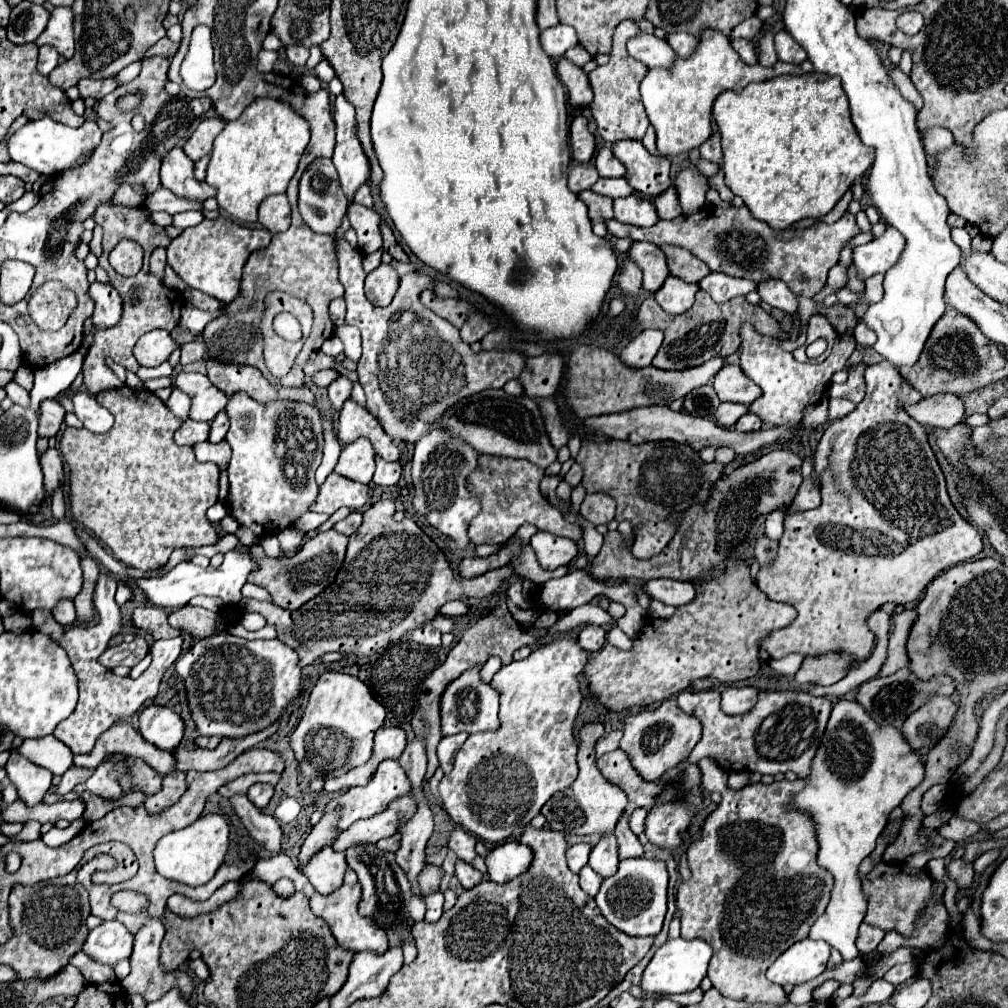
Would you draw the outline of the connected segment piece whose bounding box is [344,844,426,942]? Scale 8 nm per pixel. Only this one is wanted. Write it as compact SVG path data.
M356 844L354 848L348 848L344 854L346 854L348 866L356 872L362 884L362 892L368 892L366 898L362 898L360 912L378 920L380 926L394 926L398 938L402 942L410 942L412 938L410 928L414 926L414 922L424 918L426 906L424 906L424 900L412 896L410 882L406 874L400 870L400 866L396 864L394 854L378 850L376 844Z

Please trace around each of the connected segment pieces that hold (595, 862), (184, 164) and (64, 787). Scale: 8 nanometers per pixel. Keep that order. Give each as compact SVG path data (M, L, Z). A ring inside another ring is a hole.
M612 834L600 836L598 844L590 852L590 862L588 862L602 878L612 876L618 870L618 846Z
M172 148L162 160L160 184L176 196L190 200L208 200L216 196L216 188L194 178L194 162L184 154L182 148Z
M70 766L58 780L58 786L54 792L62 792L68 794L72 792L78 784L82 784L86 778L90 778L90 772L94 772L92 768L78 768L78 766Z

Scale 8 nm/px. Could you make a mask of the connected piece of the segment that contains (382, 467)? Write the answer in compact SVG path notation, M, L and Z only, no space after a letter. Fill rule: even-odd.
M380 456L376 458L374 484L378 484L378 486L394 486L394 484L398 484L400 474L402 474L402 466L398 462L386 462Z

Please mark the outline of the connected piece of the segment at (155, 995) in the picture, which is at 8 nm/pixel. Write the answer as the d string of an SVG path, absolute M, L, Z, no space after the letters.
M150 920L146 922L136 934L134 934L134 952L132 952L132 972L122 980L122 988L128 994L140 994L142 998L146 998L148 1002L158 1000L160 996L164 996L166 992L170 992L172 988L178 988L182 998L190 1000L192 992L194 992L194 980L186 974L186 972L162 972L160 966L160 942L164 938L164 924L160 920Z

